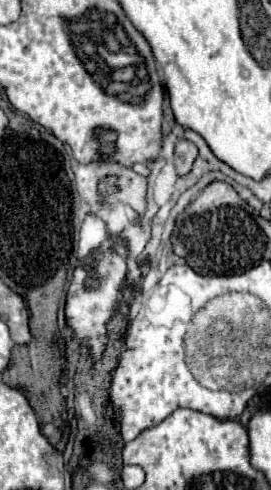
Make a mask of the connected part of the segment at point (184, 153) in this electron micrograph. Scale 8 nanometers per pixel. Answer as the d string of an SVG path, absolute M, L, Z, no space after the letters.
M187 140L177 142L177 146L175 146L175 168L177 168L177 174L187 174L191 170L191 164L193 164L195 156L197 156L195 144L191 144Z

